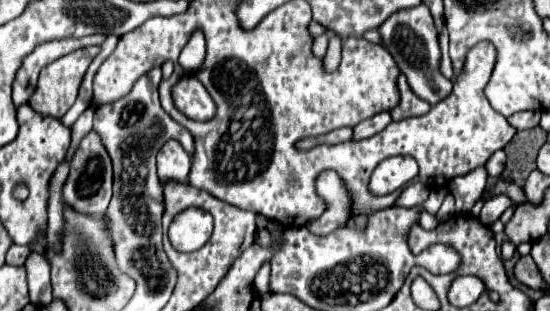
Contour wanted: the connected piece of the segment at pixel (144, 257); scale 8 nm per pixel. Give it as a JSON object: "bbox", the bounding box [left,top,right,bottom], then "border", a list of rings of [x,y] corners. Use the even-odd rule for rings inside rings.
{"bbox":[94,66,194,288],"border":[[[156,66],[140,76],[140,80],[136,80],[128,96],[120,98],[116,104],[98,106],[94,114],[94,130],[100,134],[114,164],[114,196],[106,216],[110,220],[110,232],[114,234],[112,238],[120,268],[132,278],[142,278],[142,274],[154,274],[154,288],[174,288],[176,270],[172,268],[162,248],[164,192],[162,182],[156,176],[156,154],[164,142],[178,140],[192,156],[194,138],[160,106],[160,80],[162,70],[160,66]]]}

